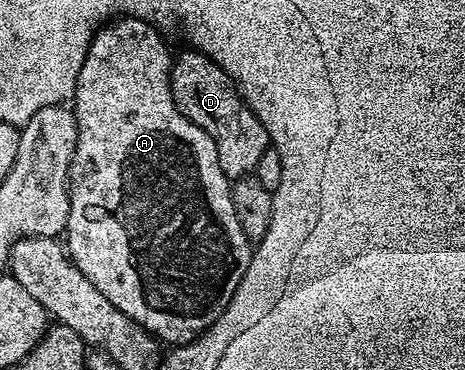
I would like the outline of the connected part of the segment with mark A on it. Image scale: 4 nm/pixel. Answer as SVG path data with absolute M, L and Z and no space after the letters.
M122 16L98 28L89 43L83 66L79 70L77 89L71 97L73 117L77 120L77 145L73 164L69 167L69 213L63 233L63 244L73 265L85 275L91 286L95 286L95 290L99 290L99 294L103 294L103 298L107 298L107 302L111 302L111 306L123 310L127 318L146 328L162 345L176 346L190 344L196 336L200 336L206 328L216 322L223 310L227 310L247 270L249 259L253 256L253 248L251 241L245 237L239 226L239 218L235 218L231 181L219 166L215 142L211 142L209 135L199 126L195 126L195 122L183 118L171 98L171 52L169 56L169 48L165 45L164 38L156 31L160 32L150 21L141 20L137 16Z

